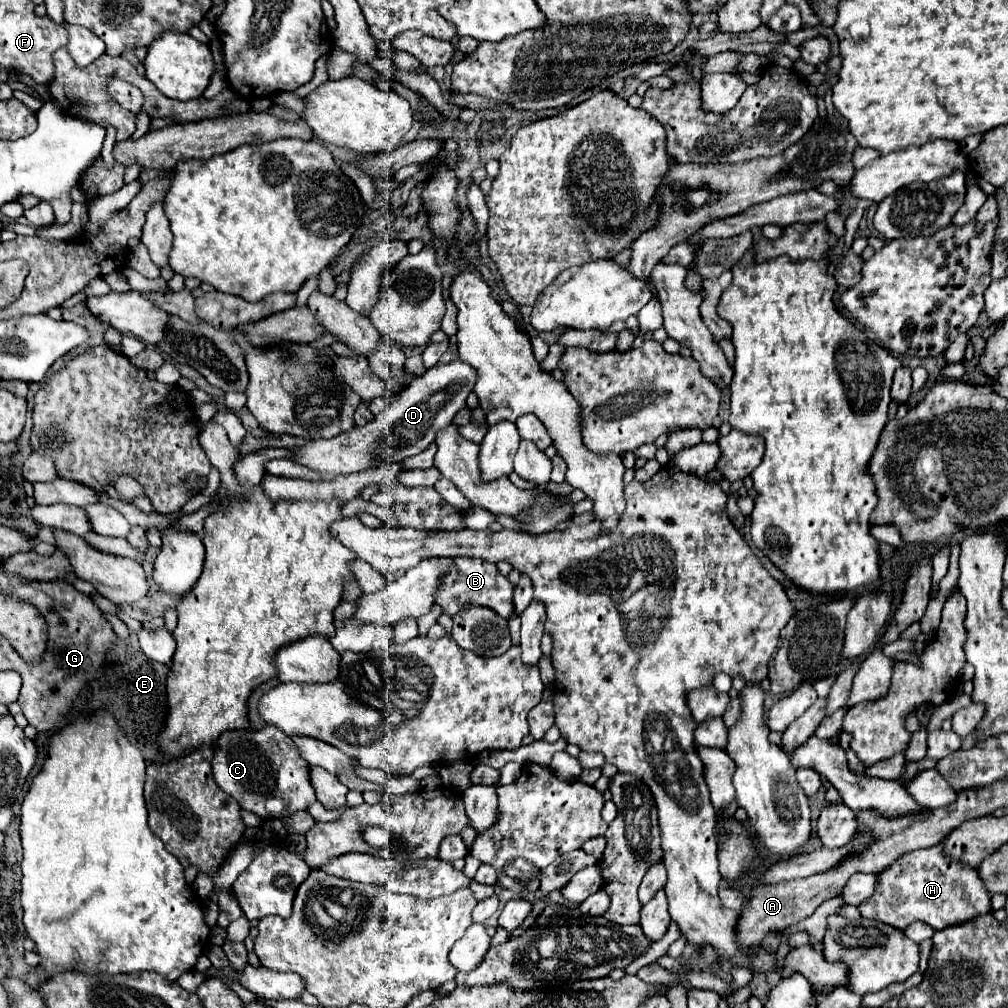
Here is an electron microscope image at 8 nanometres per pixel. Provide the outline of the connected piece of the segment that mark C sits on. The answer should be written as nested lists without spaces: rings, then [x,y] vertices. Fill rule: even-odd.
[[[267,725],[263,729],[225,731],[217,739],[211,765],[217,785],[245,811],[263,819],[281,819],[317,801],[309,779],[309,763],[301,759],[293,739],[279,727]]]

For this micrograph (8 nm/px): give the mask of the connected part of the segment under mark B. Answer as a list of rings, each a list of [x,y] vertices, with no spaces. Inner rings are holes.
[[[455,557],[455,569],[443,577],[441,587],[435,593],[435,603],[441,605],[449,615],[455,615],[467,603],[481,603],[503,619],[509,619],[513,617],[513,589],[513,583],[505,575],[501,575],[493,563],[473,557]]]

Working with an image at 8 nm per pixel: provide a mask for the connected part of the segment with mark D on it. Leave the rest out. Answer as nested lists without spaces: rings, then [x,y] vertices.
[[[455,359],[451,363],[437,363],[435,367],[427,369],[425,375],[413,379],[385,413],[377,415],[363,427],[353,427],[353,431],[349,433],[341,433],[333,439],[315,439],[301,449],[293,449],[295,461],[319,473],[345,475],[417,455],[435,441],[437,431],[449,427],[453,417],[467,407],[467,397],[473,391],[475,383],[477,369],[469,367],[461,359]]]

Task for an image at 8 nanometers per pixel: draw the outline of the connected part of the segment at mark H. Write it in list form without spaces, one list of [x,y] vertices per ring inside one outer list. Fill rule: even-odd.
[[[941,845],[917,849],[899,857],[891,867],[879,873],[879,883],[871,899],[859,905],[867,919],[883,921],[897,929],[905,929],[913,921],[923,921],[935,931],[965,923],[977,915],[991,913],[991,897],[973,867],[961,867],[943,855]]]

